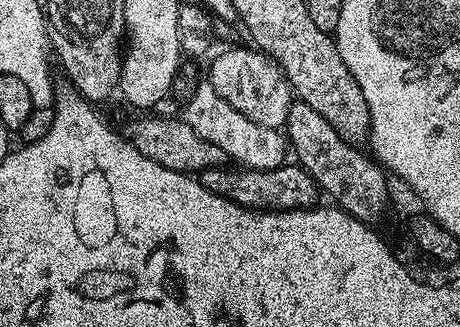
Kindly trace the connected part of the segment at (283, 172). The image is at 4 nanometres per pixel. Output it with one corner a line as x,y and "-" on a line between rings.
285,165
272,171
224,170
228,169
223,166
211,167
199,172
198,178
203,187
210,189
210,193
218,193
218,197
226,197
226,201
234,201
243,207
263,211
295,211
317,206
318,188
314,177
306,168
299,165

